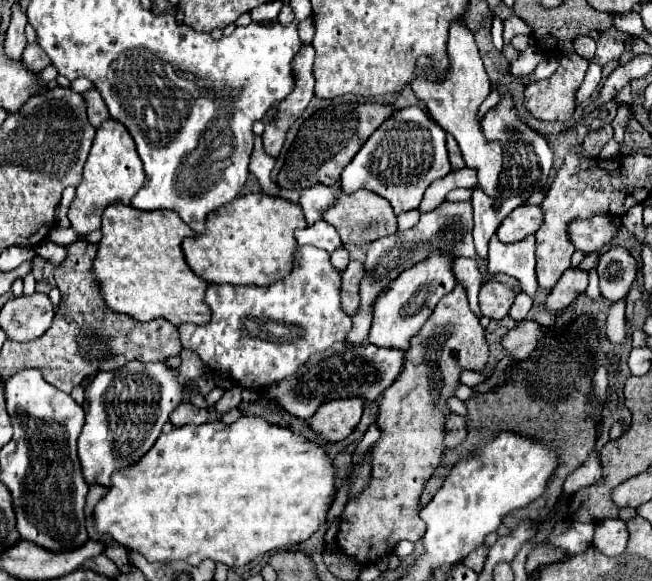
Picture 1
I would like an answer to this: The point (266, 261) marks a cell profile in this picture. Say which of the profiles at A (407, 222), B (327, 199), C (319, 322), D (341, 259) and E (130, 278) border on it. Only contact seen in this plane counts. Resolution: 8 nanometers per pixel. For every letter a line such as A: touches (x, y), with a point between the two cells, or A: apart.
A: apart
B: touches (303, 213)
C: touches (257, 283)
D: apart
E: touches (188, 264)

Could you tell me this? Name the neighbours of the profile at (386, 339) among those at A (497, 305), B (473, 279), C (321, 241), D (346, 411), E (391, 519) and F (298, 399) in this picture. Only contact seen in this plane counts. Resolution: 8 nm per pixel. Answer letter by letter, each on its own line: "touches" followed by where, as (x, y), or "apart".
A: apart
B: touches (453, 270)
C: apart
D: apart
E: touches (428, 317)
F: touches (385, 347)

